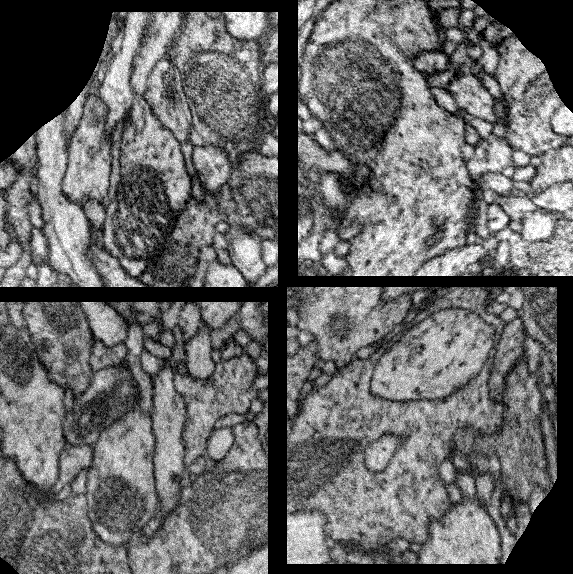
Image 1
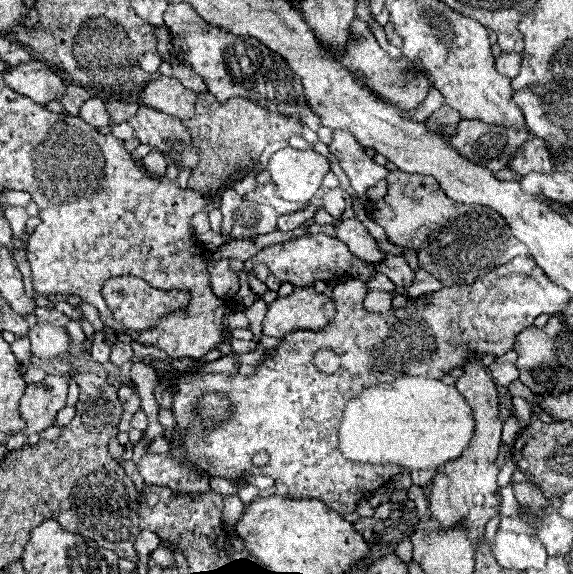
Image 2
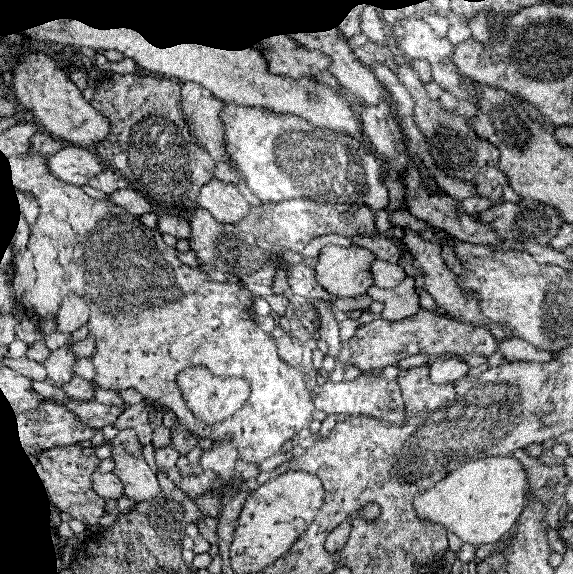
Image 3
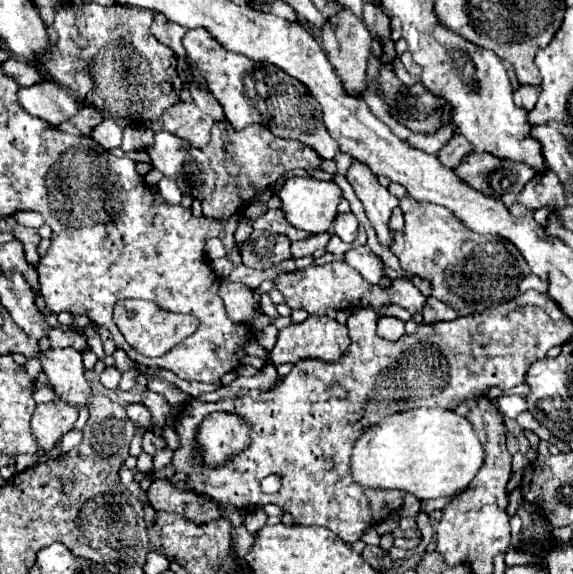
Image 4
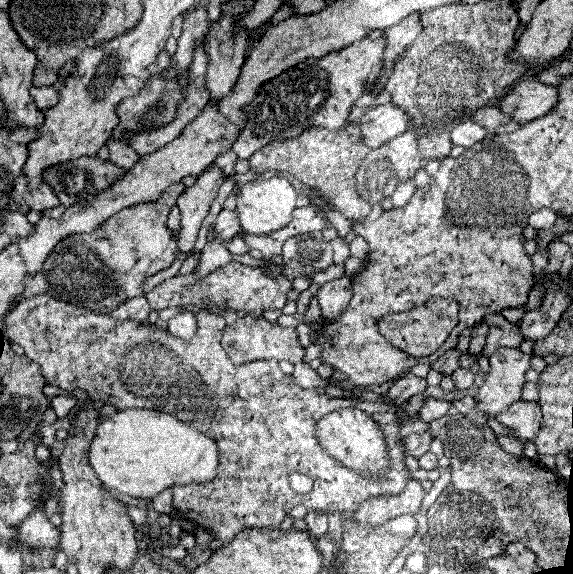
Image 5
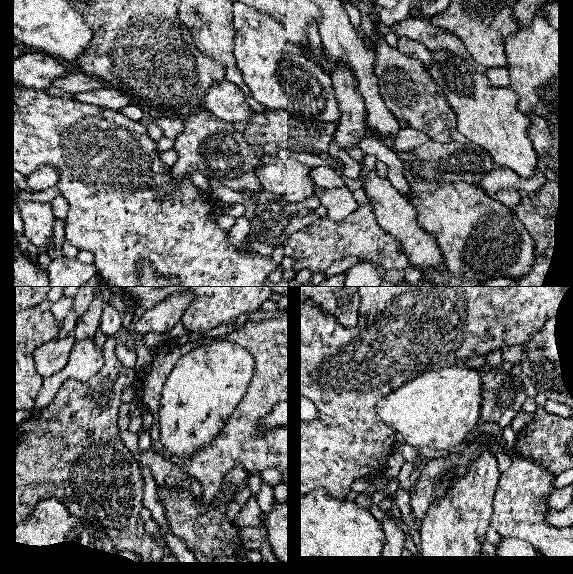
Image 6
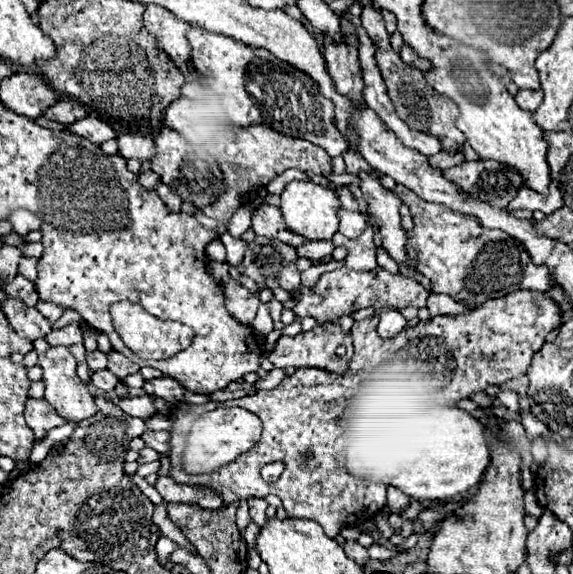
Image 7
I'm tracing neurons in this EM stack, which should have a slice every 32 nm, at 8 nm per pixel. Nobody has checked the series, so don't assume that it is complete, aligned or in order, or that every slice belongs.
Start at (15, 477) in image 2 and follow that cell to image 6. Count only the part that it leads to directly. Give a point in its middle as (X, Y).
(71, 449)

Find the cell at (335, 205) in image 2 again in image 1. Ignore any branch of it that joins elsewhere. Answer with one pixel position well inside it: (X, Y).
(190, 319)

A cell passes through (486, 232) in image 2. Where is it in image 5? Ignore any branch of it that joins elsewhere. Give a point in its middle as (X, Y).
(99, 270)

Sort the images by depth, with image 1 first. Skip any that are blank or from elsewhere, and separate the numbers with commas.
1, 6, 3, 7, 5, 4, 2

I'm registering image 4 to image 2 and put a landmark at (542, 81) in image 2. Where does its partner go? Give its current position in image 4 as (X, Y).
(558, 114)

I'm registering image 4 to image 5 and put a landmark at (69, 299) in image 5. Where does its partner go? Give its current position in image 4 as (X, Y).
(503, 299)

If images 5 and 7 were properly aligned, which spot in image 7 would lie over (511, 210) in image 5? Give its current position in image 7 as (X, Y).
(56, 212)

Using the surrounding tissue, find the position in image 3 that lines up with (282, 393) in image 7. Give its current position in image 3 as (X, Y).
(336, 446)

